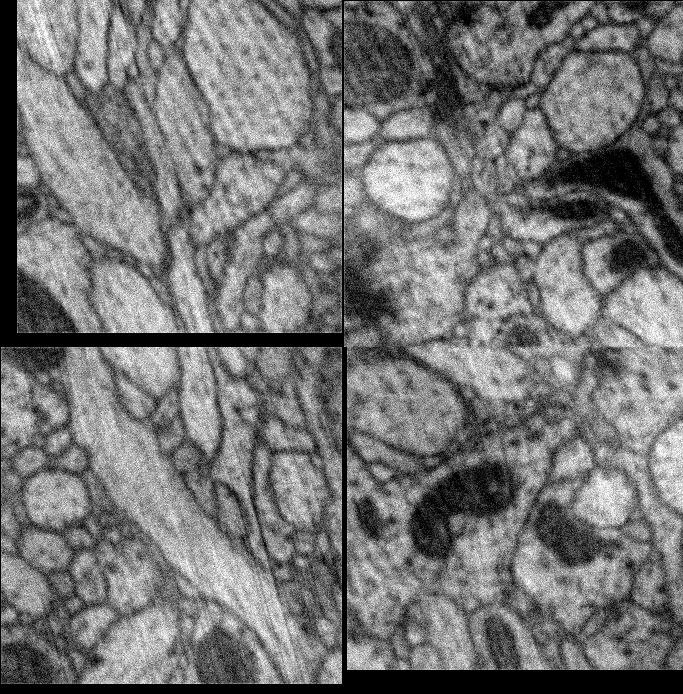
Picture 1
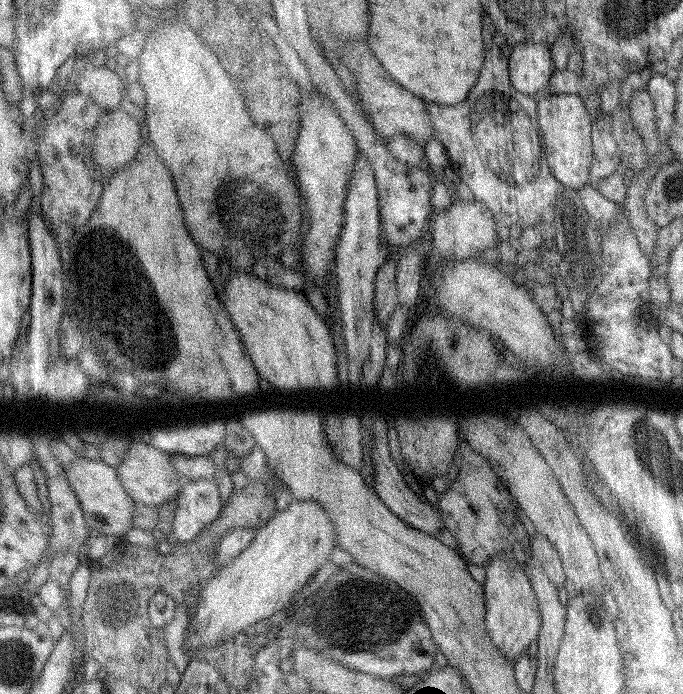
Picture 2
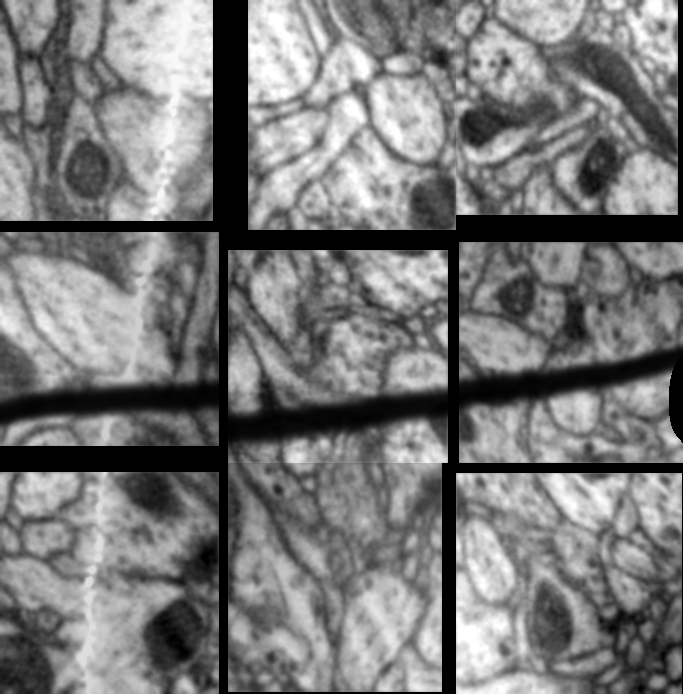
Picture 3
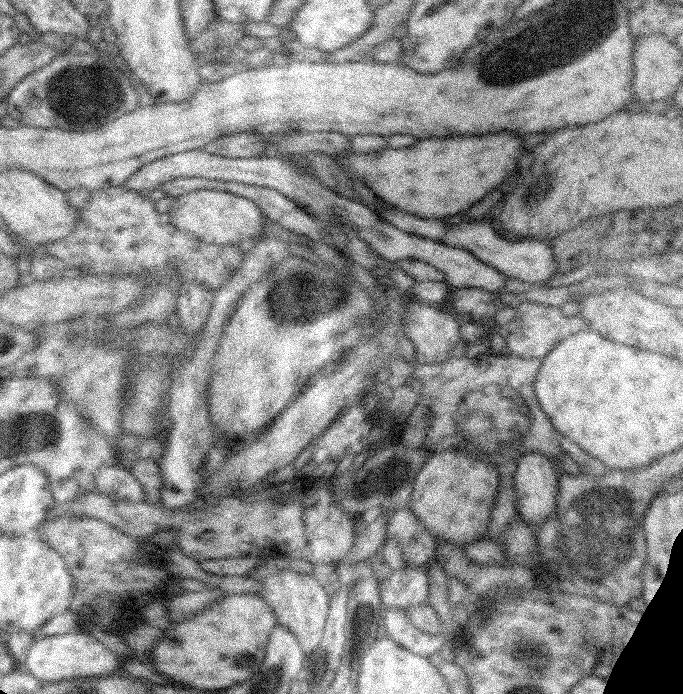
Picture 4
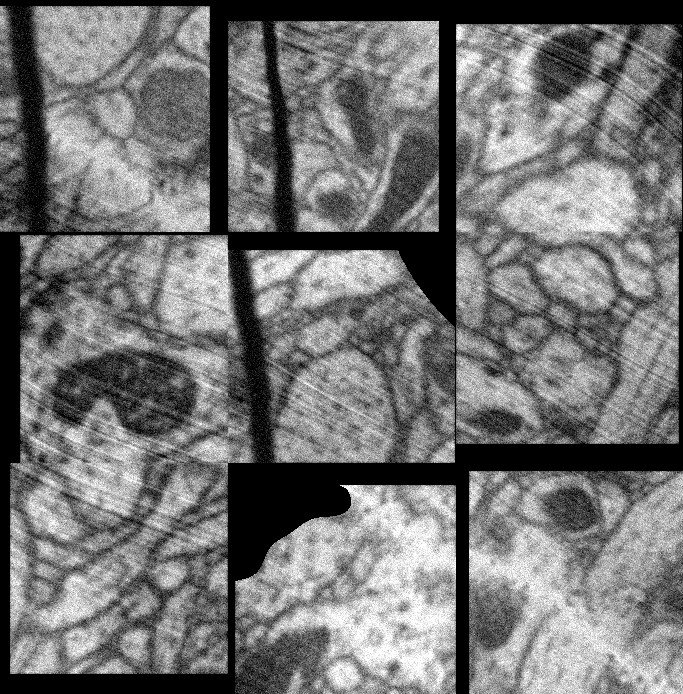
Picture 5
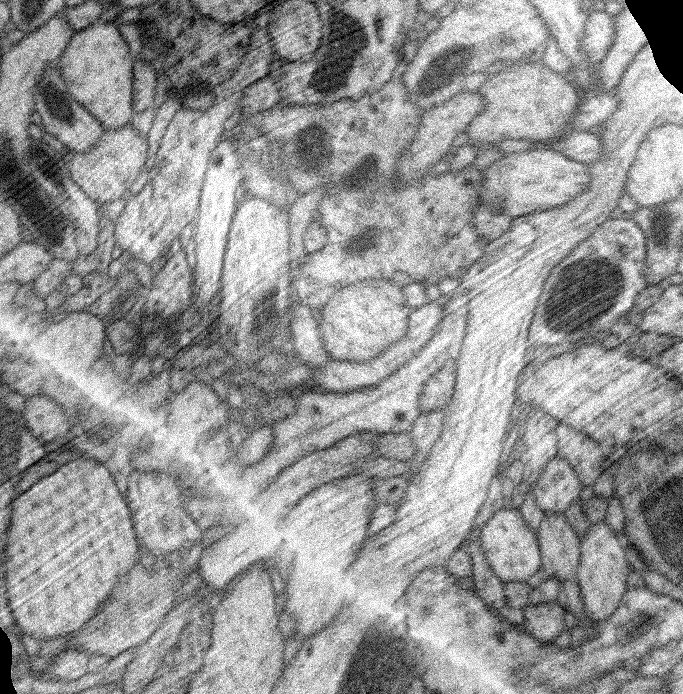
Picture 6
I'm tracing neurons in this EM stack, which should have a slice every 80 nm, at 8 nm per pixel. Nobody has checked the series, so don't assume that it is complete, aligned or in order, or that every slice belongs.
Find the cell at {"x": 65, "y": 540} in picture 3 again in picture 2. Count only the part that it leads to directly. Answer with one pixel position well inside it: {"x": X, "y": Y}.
{"x": 145, "y": 475}

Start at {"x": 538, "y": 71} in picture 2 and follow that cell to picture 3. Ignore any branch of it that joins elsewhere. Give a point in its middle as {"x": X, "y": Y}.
{"x": 347, "y": 62}

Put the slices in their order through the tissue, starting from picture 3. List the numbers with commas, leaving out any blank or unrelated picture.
3, 5, 1, 6, 4, 2

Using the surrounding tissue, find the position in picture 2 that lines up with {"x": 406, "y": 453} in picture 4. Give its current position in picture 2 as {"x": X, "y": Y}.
{"x": 555, "y": 210}

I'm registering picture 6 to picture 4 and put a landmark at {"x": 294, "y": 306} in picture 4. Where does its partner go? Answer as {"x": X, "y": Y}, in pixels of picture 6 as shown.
{"x": 262, "y": 310}

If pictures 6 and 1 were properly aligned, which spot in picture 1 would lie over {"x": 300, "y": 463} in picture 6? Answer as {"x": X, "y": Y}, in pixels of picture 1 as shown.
{"x": 207, "y": 375}

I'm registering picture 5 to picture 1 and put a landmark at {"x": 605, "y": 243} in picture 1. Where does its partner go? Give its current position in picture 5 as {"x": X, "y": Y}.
{"x": 346, "y": 189}

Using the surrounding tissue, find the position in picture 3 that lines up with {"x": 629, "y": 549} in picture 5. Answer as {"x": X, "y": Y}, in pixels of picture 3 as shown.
{"x": 6, "y": 201}

